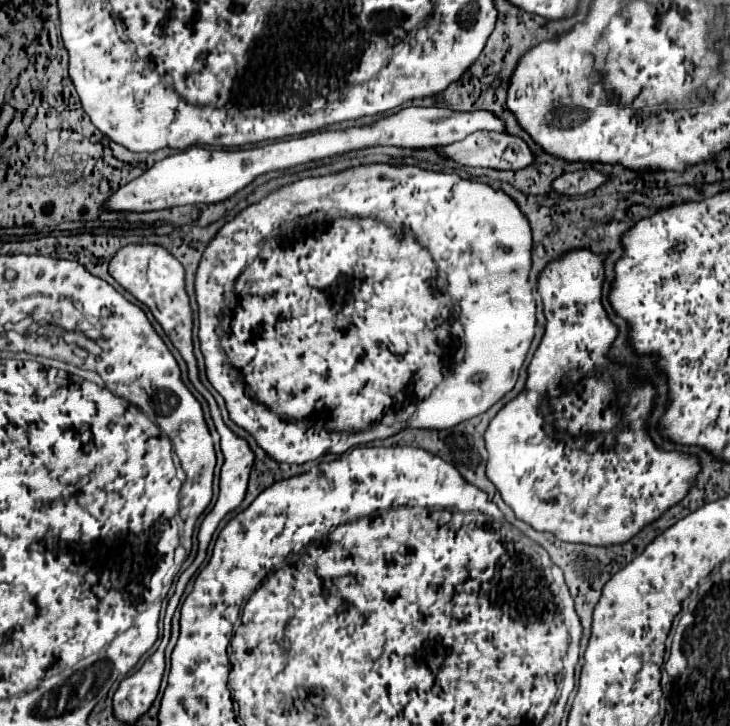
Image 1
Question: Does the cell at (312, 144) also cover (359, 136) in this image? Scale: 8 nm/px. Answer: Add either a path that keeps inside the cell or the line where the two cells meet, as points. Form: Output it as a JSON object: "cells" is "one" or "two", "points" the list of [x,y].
{"cells":"one","points":[[335,143]]}

